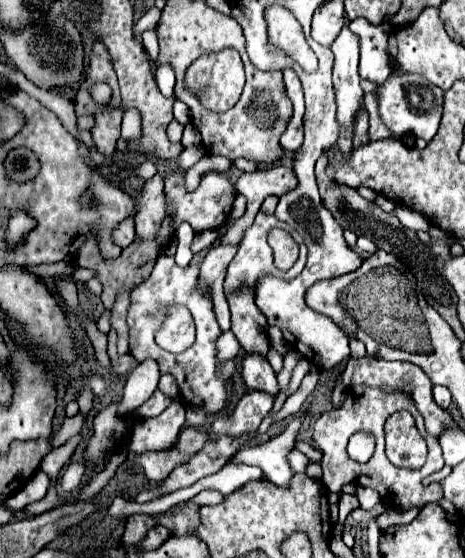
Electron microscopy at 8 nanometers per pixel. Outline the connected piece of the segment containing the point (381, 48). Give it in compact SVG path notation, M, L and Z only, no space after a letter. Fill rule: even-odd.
M357 18L349 24L349 28L361 36L361 60L359 60L359 74L375 84L387 80L393 70L393 60L387 54L389 42L389 22L373 26L363 18Z

